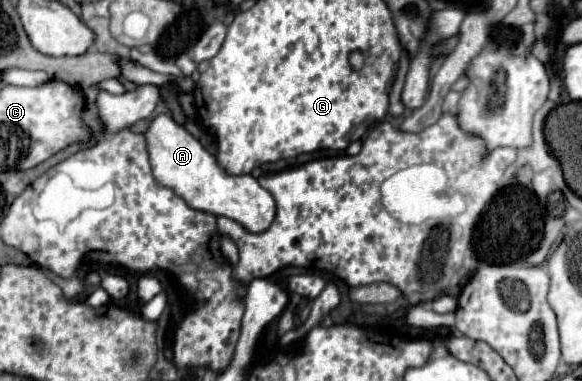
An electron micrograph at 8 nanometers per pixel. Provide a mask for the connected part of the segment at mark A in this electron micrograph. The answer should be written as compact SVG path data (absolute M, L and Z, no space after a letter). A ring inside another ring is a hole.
M159 115L145 133L153 177L161 187L173 189L193 209L213 215L225 215L253 233L265 231L275 217L275 201L251 175L229 175L219 167L215 157L185 127L177 125L169 115Z

